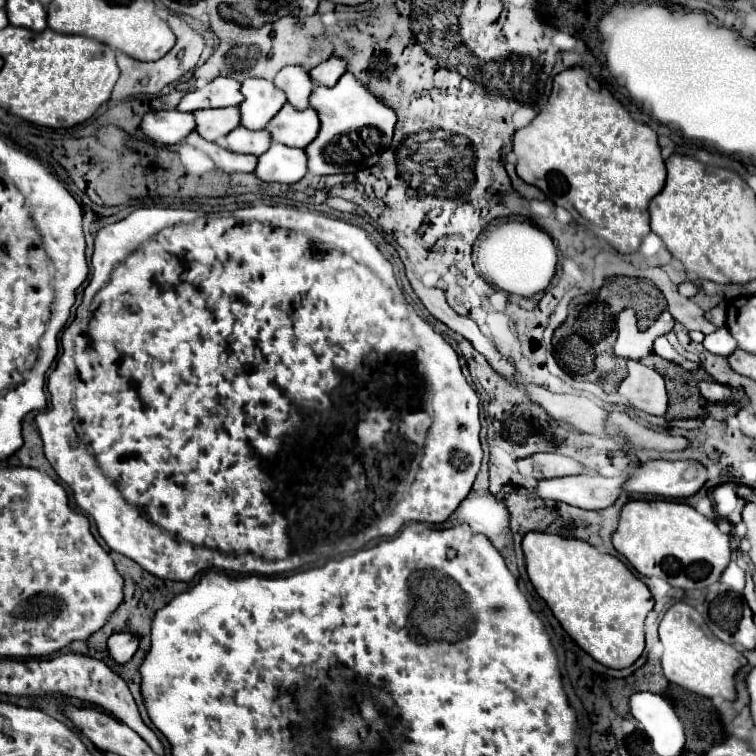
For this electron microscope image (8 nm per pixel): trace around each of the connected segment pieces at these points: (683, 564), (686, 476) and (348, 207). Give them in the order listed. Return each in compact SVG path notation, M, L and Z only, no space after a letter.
M633 500L627 502L613 534L615 550L625 556L643 576L659 576L667 584L695 590L717 582L731 560L729 536L717 524L685 502Z
M649 460L641 464L623 484L625 492L661 498L687 498L707 480L707 470L693 460Z
M327 198L327 206L341 210L341 212L357 212L357 204L343 200L343 198Z

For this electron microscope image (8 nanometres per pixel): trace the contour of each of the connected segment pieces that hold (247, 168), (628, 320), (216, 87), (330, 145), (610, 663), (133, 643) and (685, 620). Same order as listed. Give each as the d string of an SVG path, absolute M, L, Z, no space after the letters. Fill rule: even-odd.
M195 130L185 138L185 144L191 144L193 148L199 148L199 150L207 152L207 154L213 158L213 162L215 162L221 170L225 170L225 172L253 172L255 166L257 166L257 156L231 152L231 150L223 148L223 146L217 144L217 142L205 140L205 138L199 136L199 132L195 132Z
M623 310L617 320L617 342L613 346L613 354L627 360L641 360L643 356L653 352L653 342L659 336L665 336L673 330L673 316L669 312L659 314L659 318L645 330L637 330L637 320L633 310Z
M215 78L211 84L207 84L203 90L195 90L185 94L185 98L179 102L179 112L195 112L203 108L227 108L237 106L243 102L243 94L239 92L241 82L233 78Z
M345 72L335 86L317 86L315 94L311 94L311 106L319 112L321 130L319 138L307 146L309 156L309 172L325 176L325 174L343 174L343 172L359 172L365 166L375 166L381 154L391 146L393 130L397 124L397 114L391 106L387 106L381 98L371 94L355 74ZM367 130L365 142L363 132Z
M535 532L525 534L523 552L537 594L587 654L607 668L629 668L643 654L643 622L653 608L653 596L619 558L601 554L583 540Z
M117 632L113 634L109 640L107 640L107 648L109 648L109 654L113 656L113 660L117 664L125 664L133 658L133 654L137 652L137 646L139 646L139 640L137 636L129 634L129 632Z
M687 602L673 604L661 620L659 638L665 648L661 656L663 674L671 684L677 684L705 698L721 696L725 700L735 700L735 672L745 666L747 660L733 646L719 642L719 638L711 634L707 622L703 622L703 616L693 606Z

